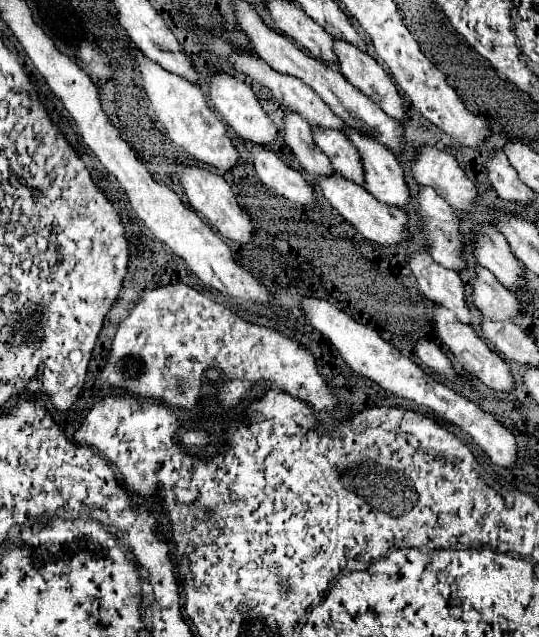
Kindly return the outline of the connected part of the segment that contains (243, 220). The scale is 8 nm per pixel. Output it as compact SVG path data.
M187 166L183 176L181 176L181 184L185 188L185 194L189 198L191 208L209 220L209 224L225 238L239 242L239 244L247 244L253 240L253 226L249 216L241 210L241 206L235 200L235 194L231 190L231 186L215 172L211 172L205 166Z

